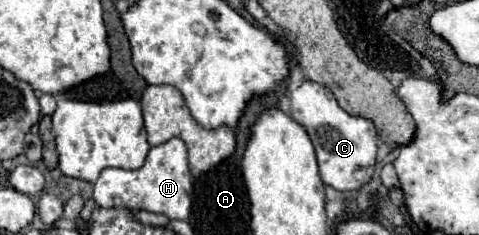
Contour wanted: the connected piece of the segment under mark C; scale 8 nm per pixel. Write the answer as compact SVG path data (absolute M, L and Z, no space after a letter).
M311 80L291 92L291 118L307 130L315 146L319 176L325 184L335 190L359 190L361 184L371 180L377 162L377 130L371 120L347 114L327 86Z

